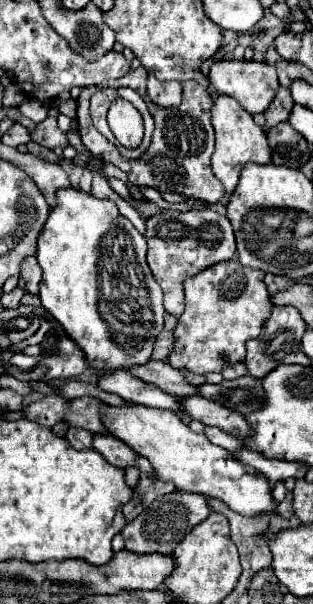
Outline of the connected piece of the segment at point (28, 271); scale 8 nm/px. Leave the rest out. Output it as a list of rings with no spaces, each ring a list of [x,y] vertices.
[[[30,256],[30,258],[26,258],[22,262],[20,276],[26,280],[26,292],[28,294],[38,294],[40,280],[42,280],[42,272],[40,272],[40,266],[38,266],[38,262],[36,262],[34,256]]]

